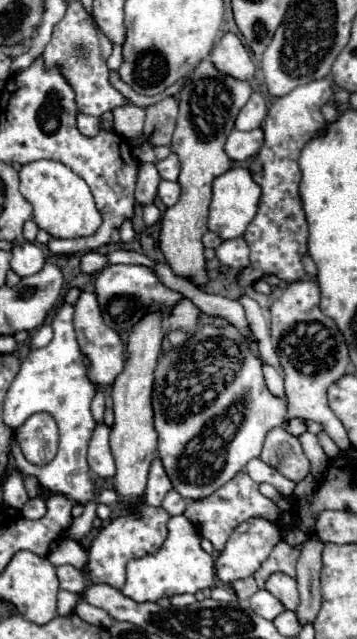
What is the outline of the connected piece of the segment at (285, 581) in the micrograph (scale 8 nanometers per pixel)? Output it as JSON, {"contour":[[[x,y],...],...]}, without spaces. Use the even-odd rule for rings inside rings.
{"contour":[[[273,572],[265,582],[265,590],[269,590],[273,596],[277,596],[287,610],[295,610],[299,604],[295,578],[291,578],[283,572]]]}

